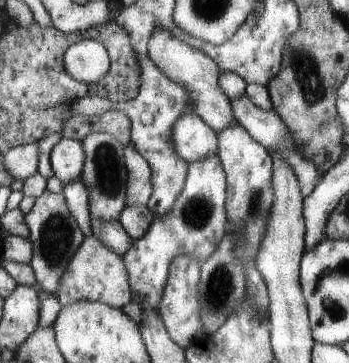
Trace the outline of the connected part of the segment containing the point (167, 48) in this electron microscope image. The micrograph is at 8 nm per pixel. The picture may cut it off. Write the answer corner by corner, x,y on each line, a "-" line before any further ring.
155,28
155,32
149,38
149,58
151,62
165,74
173,82
182,83
185,90
189,92
193,104
195,104
195,112
215,134
219,134
221,130
225,130
227,126
235,126
239,124
233,108
231,108
230,100
223,94
219,86
219,68
215,66
215,62
210,60
203,52
195,50
185,42
171,36
169,30
165,28

